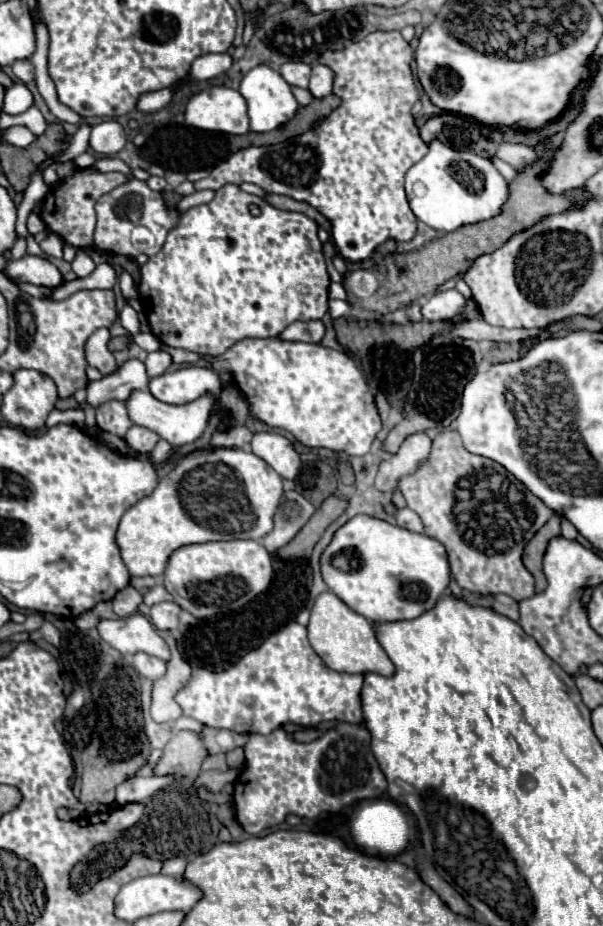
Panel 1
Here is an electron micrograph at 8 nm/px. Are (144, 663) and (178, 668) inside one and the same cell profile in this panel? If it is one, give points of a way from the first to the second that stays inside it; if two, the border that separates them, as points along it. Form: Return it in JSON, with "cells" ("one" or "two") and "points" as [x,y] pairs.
{"cells":"two","points":[[150,683],[152,681],[155,681],[157,678],[163,676],[163,674],[165,674],[167,667],[166,661]]}

